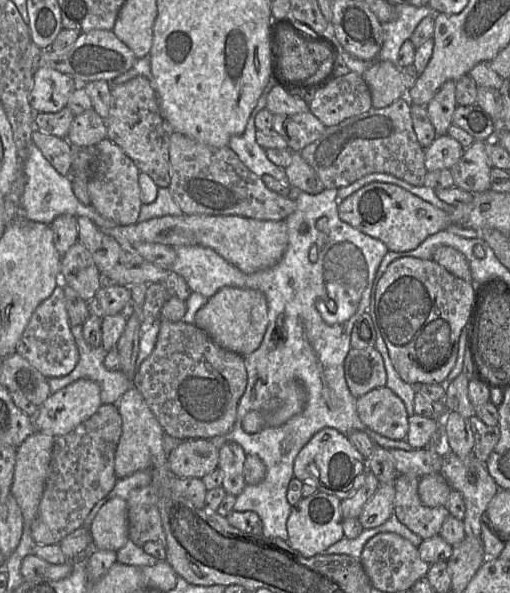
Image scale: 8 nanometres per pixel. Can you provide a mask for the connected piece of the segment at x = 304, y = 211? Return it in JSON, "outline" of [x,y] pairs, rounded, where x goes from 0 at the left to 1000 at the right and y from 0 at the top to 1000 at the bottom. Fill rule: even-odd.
{"outline":[[[724,293],[680,315],[635,319],[620,329],[580,322],[576,327],[580,354],[559,369],[565,398],[561,422],[553,435],[539,447],[520,455],[482,462],[457,445],[445,442],[420,422],[406,417],[355,415],[343,418],[345,438],[335,449],[335,457],[361,469],[375,492],[390,494],[408,504],[437,484],[449,482],[504,489],[518,496],[524,508],[525,548],[516,575],[506,589],[490,599],[476,602],[484,627],[484,644],[480,658],[465,681],[457,720],[445,732],[410,740],[427,759],[447,745],[461,745],[476,755],[482,767],[506,769],[520,782],[520,806],[508,816],[480,818],[476,828],[463,836],[457,855],[457,862],[500,863],[514,880],[514,902],[518,906],[565,911],[561,882],[573,860],[573,852],[565,847],[561,835],[567,813],[576,804],[576,777],[608,739],[629,723],[645,720],[676,734],[692,727],[712,727],[733,749],[753,757],[812,759],[796,742],[757,739],[725,725],[708,712],[698,690],[700,671],[688,664],[675,631],[675,607],[688,589],[686,565],[690,553],[706,533],[720,528],[733,467],[763,420],[747,405],[714,395],[669,373],[663,364],[659,331],[673,339],[694,324],[729,307],[778,312],[875,358],[886,358],[892,351],[892,347],[880,346],[861,336],[855,322],[847,317],[810,314],[761,293]],[[631,366],[643,369],[643,395],[631,393],[622,386],[622,373]],[[571,641],[590,642],[602,658],[602,676],[594,691],[551,720],[522,720],[498,732],[480,728],[475,722],[475,708],[480,698],[486,693],[514,690],[529,671],[543,669],[555,649]],[[555,742],[567,744],[567,752],[561,759],[553,759],[551,755]]]}

